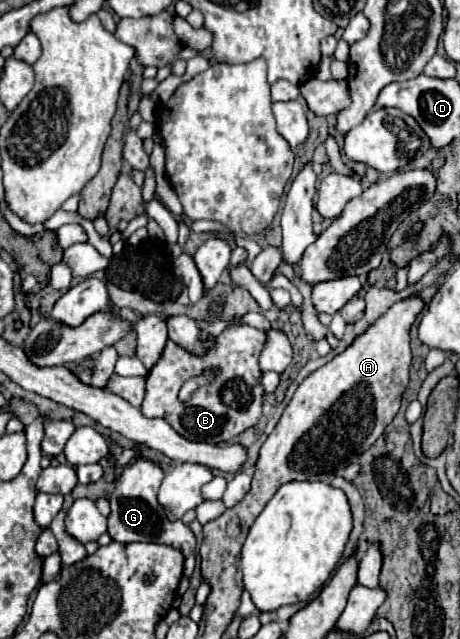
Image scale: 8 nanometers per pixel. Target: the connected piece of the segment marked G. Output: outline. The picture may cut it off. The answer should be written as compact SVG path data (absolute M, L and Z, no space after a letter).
M140 457L134 463L130 463L128 467L124 467L124 471L120 473L120 477L116 481L116 487L114 487L114 491L110 493L110 499L108 499L110 501L110 509L112 509L112 513L108 515L108 533L118 543L148 541L148 543L172 545L172 547L180 549L184 553L184 557L188 557L188 555L194 554L195 552L196 539L188 525L184 525L182 521L170 521L168 515L166 515L166 509L158 503L158 487L160 487L162 477L164 477L164 469L156 461L146 459L146 457Z

